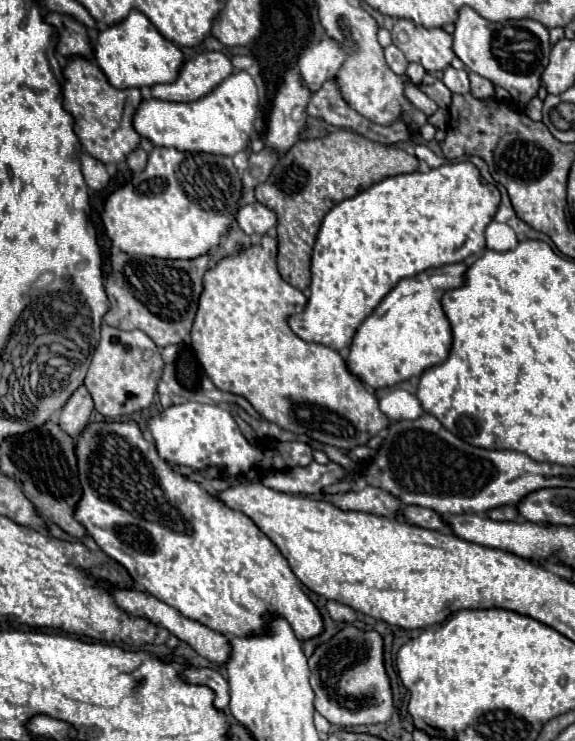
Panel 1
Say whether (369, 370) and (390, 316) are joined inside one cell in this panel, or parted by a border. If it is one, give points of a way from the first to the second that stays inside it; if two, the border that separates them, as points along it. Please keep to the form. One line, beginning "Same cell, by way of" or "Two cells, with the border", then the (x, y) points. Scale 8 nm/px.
Same cell, by way of (368, 360)

